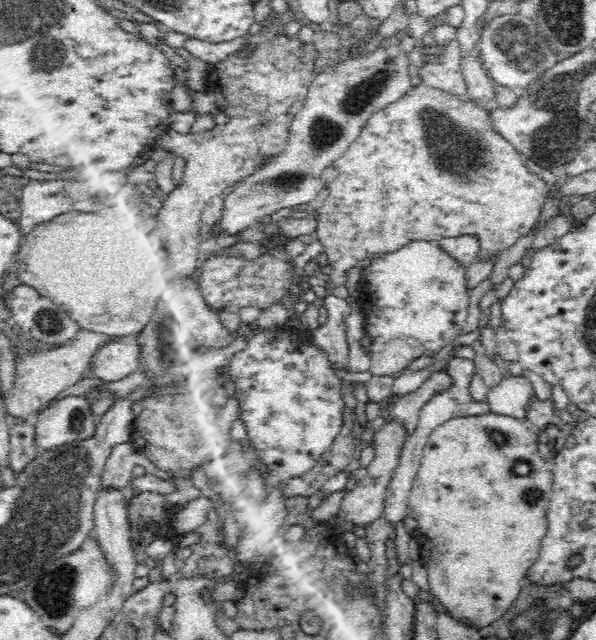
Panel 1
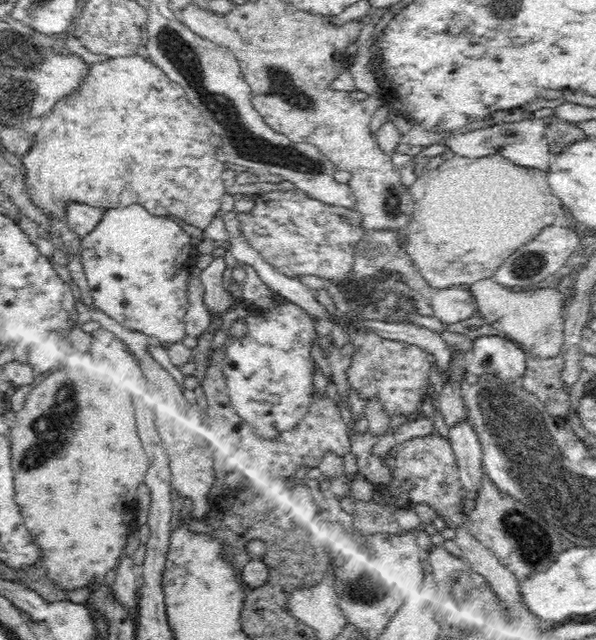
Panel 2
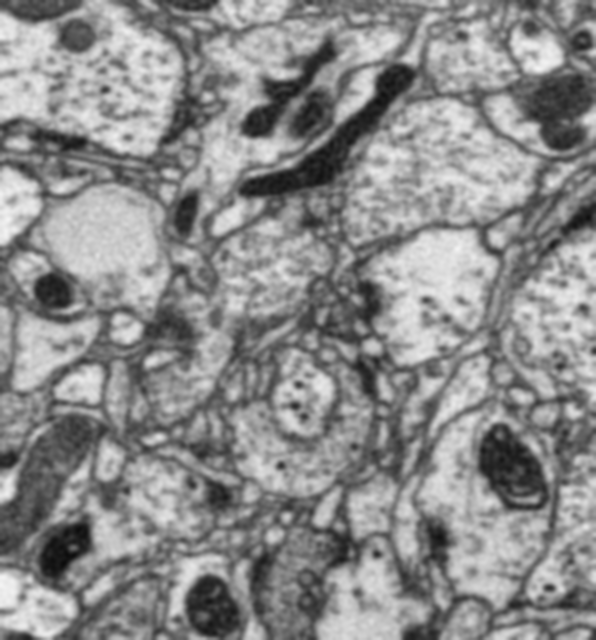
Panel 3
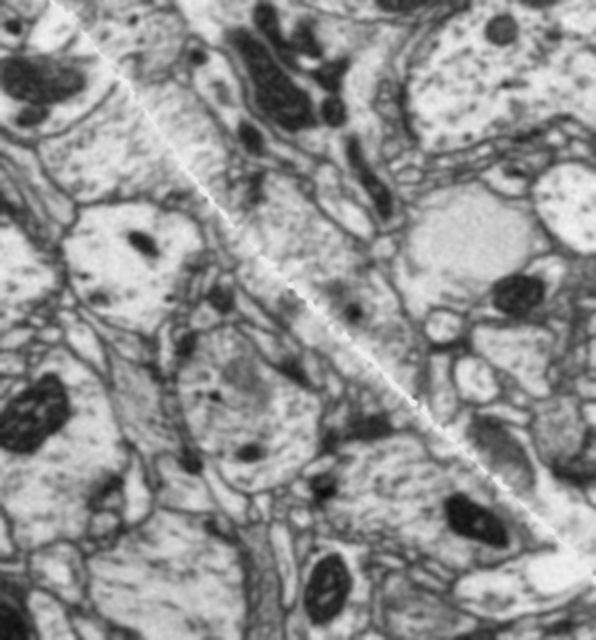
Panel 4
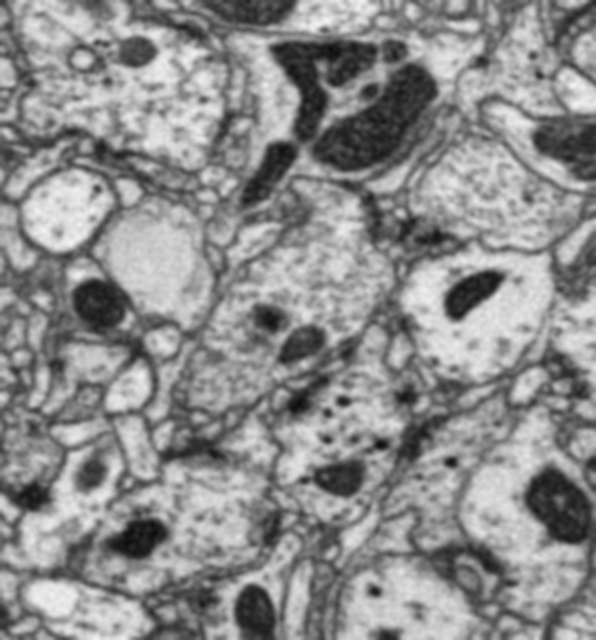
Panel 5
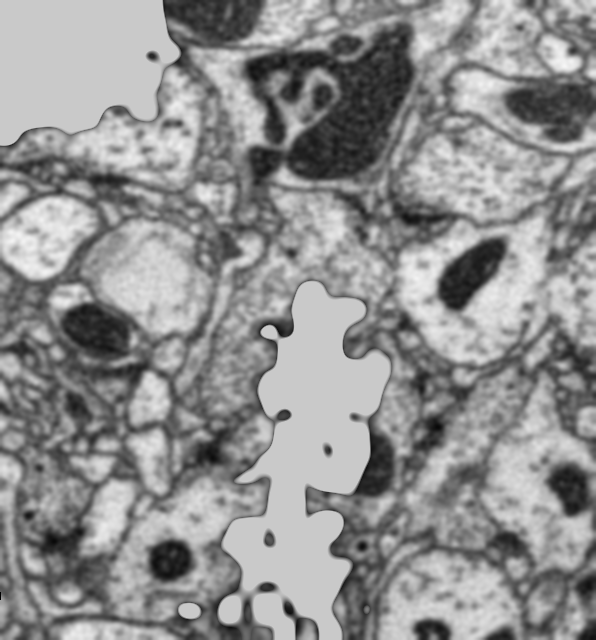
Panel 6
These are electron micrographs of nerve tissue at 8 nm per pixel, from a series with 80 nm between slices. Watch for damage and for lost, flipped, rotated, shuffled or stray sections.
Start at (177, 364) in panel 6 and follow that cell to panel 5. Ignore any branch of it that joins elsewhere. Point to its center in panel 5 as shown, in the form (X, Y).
(162, 342)

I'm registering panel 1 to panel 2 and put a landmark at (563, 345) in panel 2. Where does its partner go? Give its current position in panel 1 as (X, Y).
(15, 412)

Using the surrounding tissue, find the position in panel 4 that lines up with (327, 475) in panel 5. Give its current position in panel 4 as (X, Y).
(248, 452)

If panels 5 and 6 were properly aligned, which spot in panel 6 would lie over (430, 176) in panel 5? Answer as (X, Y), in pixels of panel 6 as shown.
(396, 163)

